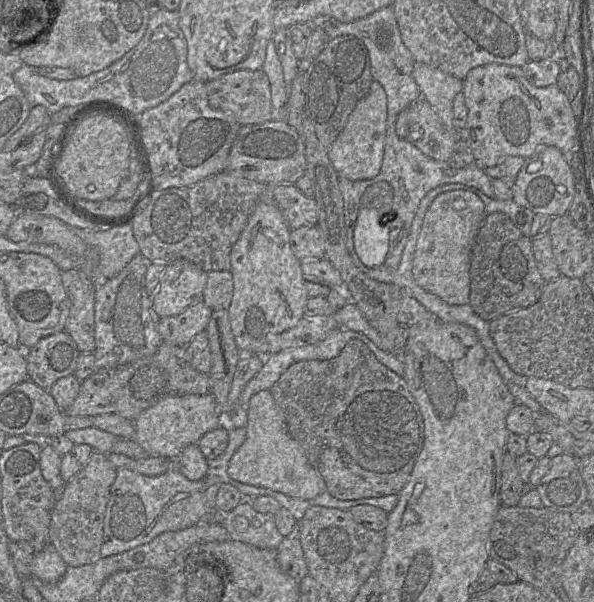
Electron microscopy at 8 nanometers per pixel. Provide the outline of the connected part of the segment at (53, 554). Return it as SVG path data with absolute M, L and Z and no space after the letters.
M48 544L34 555L30 574L44 583L54 584L64 576L67 567L56 549Z

